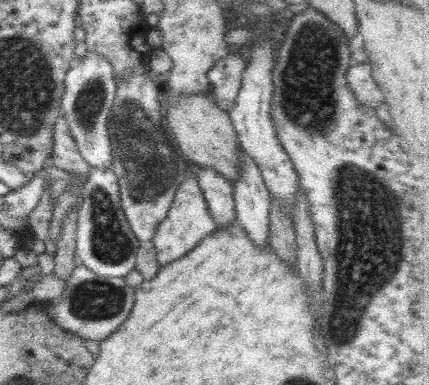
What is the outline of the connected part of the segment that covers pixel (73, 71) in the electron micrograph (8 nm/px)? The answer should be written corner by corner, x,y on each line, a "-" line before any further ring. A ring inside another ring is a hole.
87,51
80,59
75,58
66,72
64,93
61,97
61,114
67,121
71,136
75,139
81,156
95,168
112,168
113,152
110,147
108,114
114,105
117,83
112,64
100,54

